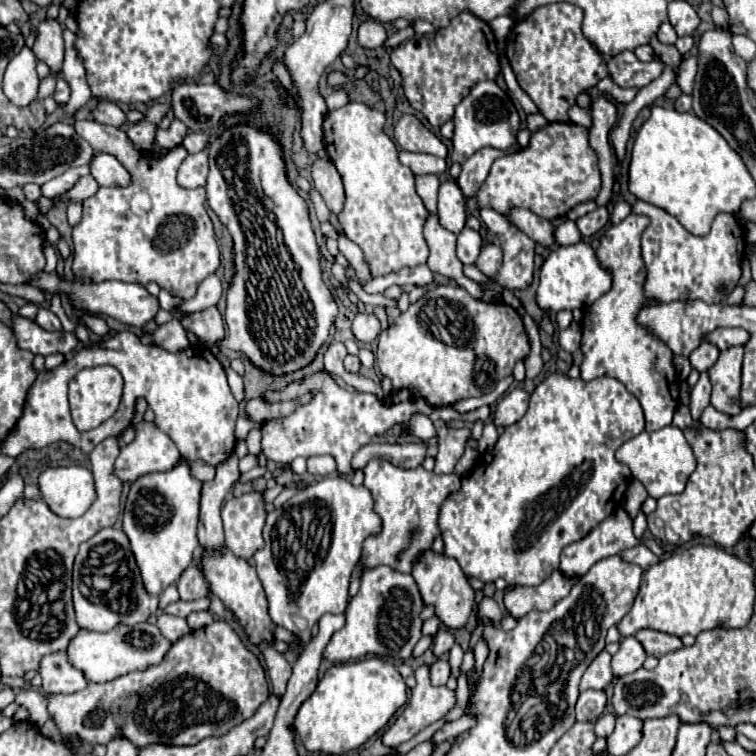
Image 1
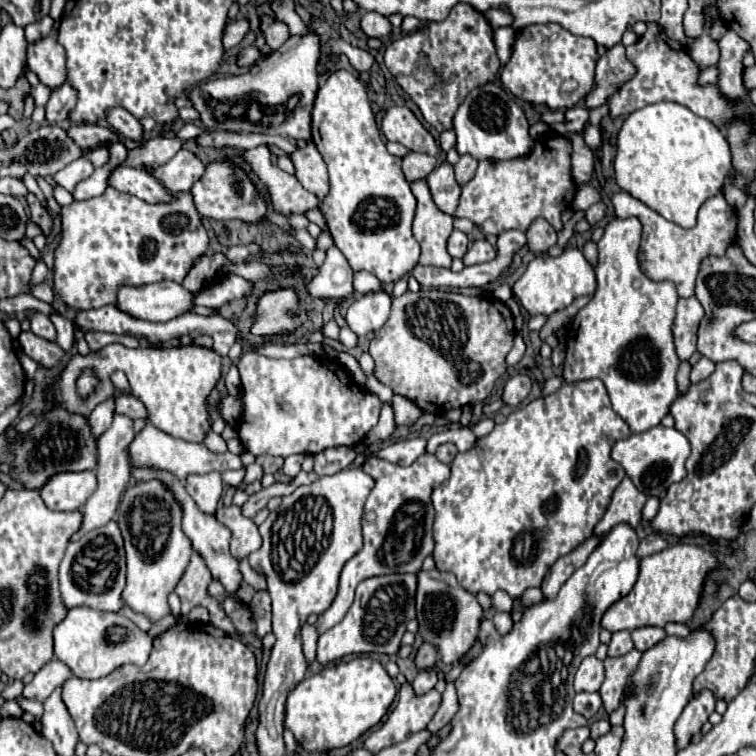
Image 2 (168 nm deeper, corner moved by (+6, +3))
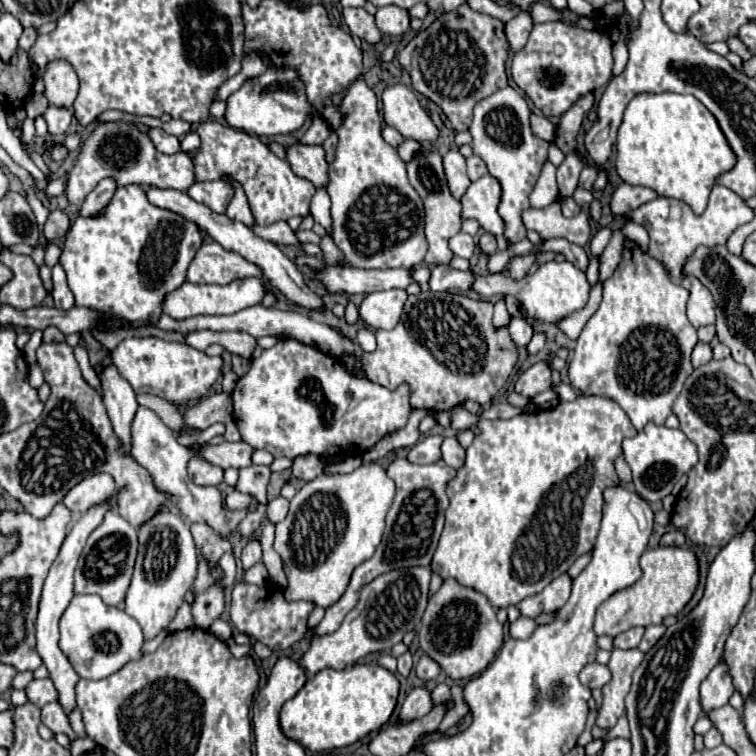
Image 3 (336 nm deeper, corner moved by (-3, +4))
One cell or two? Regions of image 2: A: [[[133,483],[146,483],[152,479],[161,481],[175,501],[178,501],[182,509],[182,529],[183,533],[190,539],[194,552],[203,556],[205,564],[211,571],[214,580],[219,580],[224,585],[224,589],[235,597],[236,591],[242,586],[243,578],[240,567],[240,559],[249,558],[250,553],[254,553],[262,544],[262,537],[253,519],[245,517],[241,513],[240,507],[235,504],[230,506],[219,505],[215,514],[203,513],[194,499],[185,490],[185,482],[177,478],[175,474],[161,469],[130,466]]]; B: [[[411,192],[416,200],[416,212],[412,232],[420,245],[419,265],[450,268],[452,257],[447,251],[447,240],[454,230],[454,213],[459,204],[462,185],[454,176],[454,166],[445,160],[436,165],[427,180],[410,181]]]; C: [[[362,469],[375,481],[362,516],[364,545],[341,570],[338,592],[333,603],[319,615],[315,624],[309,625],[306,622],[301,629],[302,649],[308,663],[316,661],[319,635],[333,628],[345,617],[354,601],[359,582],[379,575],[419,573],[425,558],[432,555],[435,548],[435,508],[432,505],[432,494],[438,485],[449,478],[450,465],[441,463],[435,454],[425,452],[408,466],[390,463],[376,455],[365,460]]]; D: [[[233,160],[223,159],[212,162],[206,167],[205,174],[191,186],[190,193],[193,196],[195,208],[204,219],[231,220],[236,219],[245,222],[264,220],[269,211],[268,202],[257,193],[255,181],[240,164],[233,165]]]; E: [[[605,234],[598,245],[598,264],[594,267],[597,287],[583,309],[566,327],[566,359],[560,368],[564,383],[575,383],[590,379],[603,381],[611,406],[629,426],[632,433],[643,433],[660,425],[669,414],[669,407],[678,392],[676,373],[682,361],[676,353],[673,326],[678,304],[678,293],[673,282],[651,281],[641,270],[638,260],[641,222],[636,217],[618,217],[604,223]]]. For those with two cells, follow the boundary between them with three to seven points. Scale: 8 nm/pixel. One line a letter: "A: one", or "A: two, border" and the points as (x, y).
A: two, border (215, 514), (215, 517), (230, 531), (229, 551), (238, 560)
B: two, border (427, 180), (426, 183), (432, 200), (444, 212), (453, 216)
C: one
D: one
E: one

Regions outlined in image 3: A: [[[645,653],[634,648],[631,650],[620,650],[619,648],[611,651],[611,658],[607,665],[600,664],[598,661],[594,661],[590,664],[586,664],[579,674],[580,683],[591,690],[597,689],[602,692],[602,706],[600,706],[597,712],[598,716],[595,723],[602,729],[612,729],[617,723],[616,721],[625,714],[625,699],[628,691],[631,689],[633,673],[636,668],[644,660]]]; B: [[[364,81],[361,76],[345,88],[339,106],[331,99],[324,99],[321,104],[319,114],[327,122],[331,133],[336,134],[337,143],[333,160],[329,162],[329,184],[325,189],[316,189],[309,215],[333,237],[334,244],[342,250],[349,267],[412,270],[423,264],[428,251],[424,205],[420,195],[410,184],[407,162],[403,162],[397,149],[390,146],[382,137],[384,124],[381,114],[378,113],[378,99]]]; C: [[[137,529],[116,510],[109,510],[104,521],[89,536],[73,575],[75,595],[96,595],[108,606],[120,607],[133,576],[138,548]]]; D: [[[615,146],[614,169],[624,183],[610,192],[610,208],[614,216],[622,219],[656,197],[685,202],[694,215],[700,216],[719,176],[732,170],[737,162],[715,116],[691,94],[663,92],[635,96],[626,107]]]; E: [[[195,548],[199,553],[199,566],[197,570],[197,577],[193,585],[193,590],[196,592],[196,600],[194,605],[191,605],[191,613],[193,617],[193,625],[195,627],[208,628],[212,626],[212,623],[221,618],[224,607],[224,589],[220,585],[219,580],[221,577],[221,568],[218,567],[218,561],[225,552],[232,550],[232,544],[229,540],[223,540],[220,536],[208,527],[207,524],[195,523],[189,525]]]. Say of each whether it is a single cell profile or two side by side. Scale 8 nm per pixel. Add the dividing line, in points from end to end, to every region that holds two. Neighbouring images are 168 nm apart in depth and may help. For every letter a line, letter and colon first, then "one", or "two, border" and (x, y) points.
A: two, border (607, 664), (611, 678), (600, 688)
B: two, border (325, 188), (330, 201), (332, 234)
C: one
D: two, border (624, 183), (644, 185), (649, 187), (658, 196)
E: two, border (199, 557), (207, 563), (207, 567), (210, 570), (217, 566)

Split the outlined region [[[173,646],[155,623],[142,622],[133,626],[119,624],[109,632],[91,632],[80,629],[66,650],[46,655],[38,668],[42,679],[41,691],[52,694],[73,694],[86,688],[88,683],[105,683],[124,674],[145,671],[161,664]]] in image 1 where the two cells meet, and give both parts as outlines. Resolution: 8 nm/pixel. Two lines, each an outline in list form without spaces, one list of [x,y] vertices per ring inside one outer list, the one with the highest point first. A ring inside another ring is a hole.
[[[142,622],[133,626],[119,624],[109,632],[91,632],[80,629],[66,649],[69,663],[85,674],[88,683],[105,683],[116,680],[124,674],[145,671],[161,664],[166,653],[173,646],[155,623]]]
[[[66,650],[46,655],[38,668],[42,679],[41,691],[47,696],[52,694],[73,694],[86,688],[85,674],[69,663]]]

